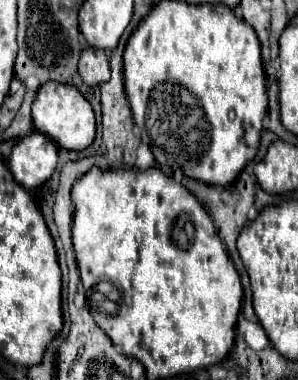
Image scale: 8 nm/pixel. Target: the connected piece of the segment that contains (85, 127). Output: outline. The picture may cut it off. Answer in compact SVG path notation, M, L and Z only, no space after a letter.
M44 83L34 99L32 105L32 119L34 127L38 131L44 131L60 149L68 151L82 151L88 145L92 145L96 137L96 121L94 121L94 111L90 103L80 95L80 91L72 85L62 85L62 83Z

